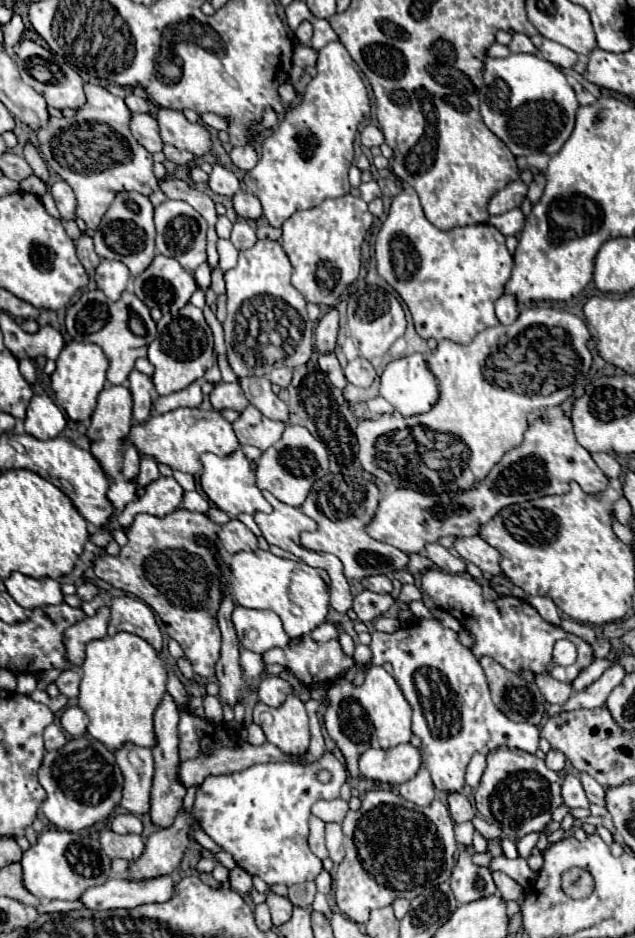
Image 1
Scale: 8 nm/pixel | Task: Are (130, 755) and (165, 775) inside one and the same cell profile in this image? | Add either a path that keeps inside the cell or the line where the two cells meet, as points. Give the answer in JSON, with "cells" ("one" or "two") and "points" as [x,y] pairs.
{"cells":"two","points":[[147,816],[150,810],[150,791],[152,788],[153,778],[155,775],[155,763],[153,760],[151,750]]}

